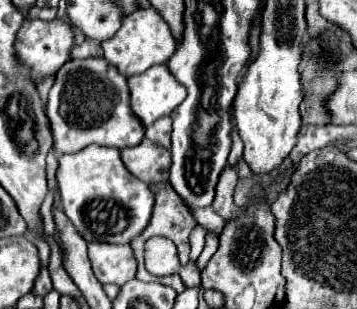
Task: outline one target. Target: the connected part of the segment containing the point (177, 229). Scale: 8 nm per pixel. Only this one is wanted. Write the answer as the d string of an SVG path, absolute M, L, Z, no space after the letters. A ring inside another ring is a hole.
M168 182L164 184L154 184L150 186L154 196L156 196L156 204L154 204L154 212L152 212L152 220L148 224L148 228L136 238L132 240L132 250L136 254L136 260L138 260L138 274L136 278L142 280L142 282L160 282L160 284L166 284L166 286L172 286L176 292L184 292L184 284L180 280L178 274L172 274L172 276L152 276L146 268L144 268L144 242L152 236L164 236L164 238L170 238L176 246L178 246L178 258L180 258L180 264L186 264L188 262L188 254L190 254L190 244L188 244L188 236L190 232L198 226L196 218L192 216L192 212L186 208L186 204L176 196L176 192L172 190L172 186Z

